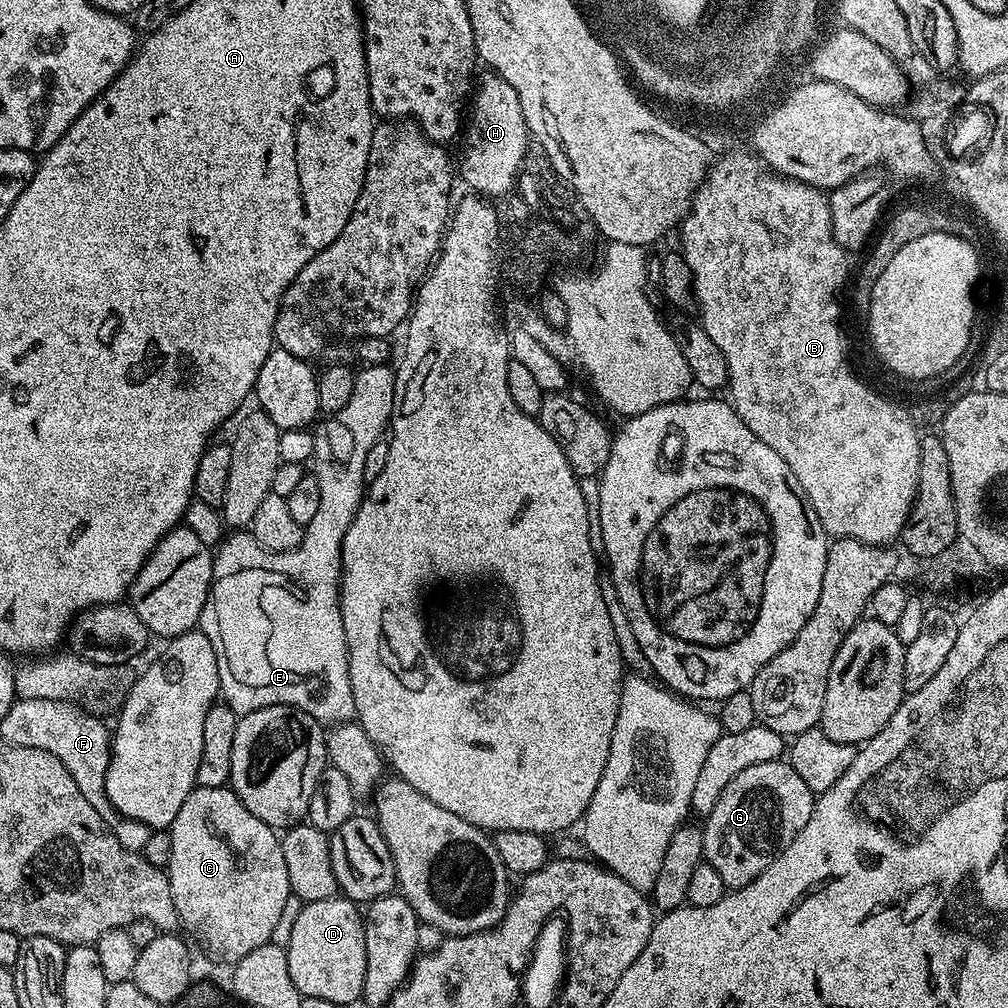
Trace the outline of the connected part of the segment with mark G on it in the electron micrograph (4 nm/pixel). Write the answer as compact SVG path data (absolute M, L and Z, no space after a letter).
M783 759L746 766L734 782L722 790L714 810L703 821L704 860L718 870L725 889L745 888L810 822L814 793Z

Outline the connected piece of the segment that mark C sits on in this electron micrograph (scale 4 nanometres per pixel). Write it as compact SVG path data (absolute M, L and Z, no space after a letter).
M197 786L186 802L182 802L182 810L178 810L174 818L170 835L170 862L166 871L176 913L185 928L183 931L193 932L210 955L229 962L246 958L250 950L258 950L258 946L269 943L274 926L278 926L278 918L282 918L286 898L293 895L277 829L262 822L262 818L254 818L231 787Z

